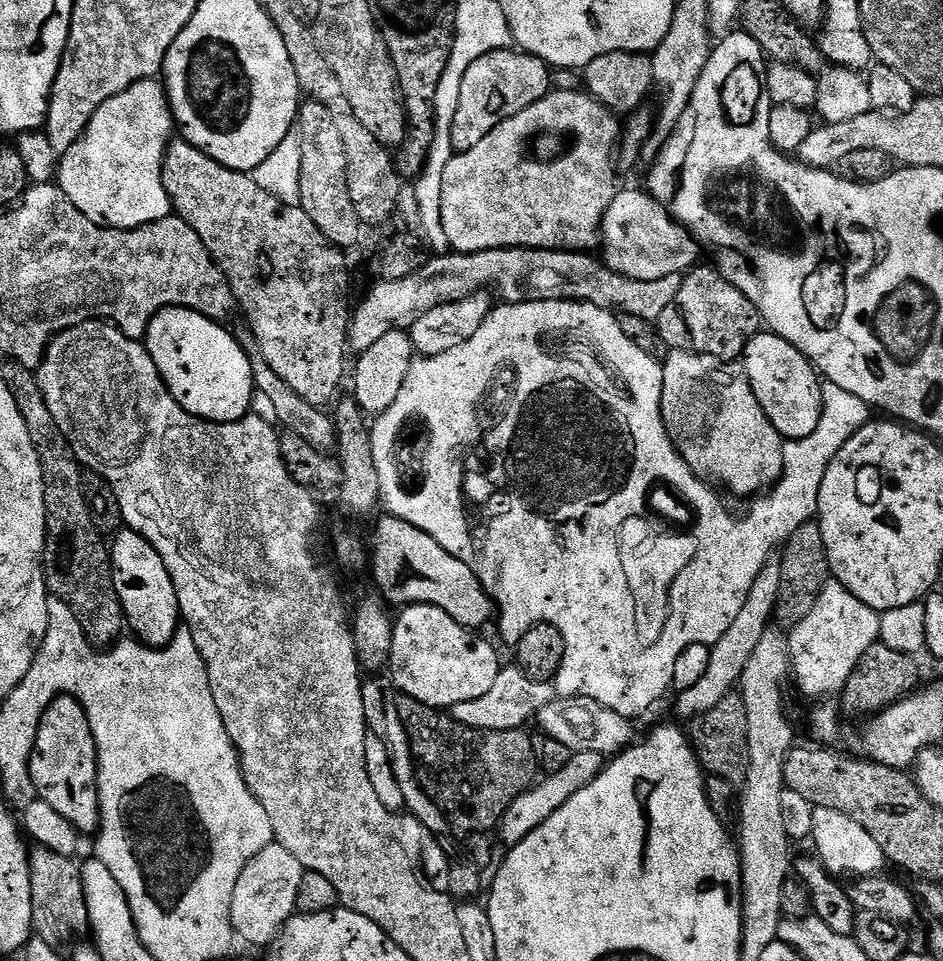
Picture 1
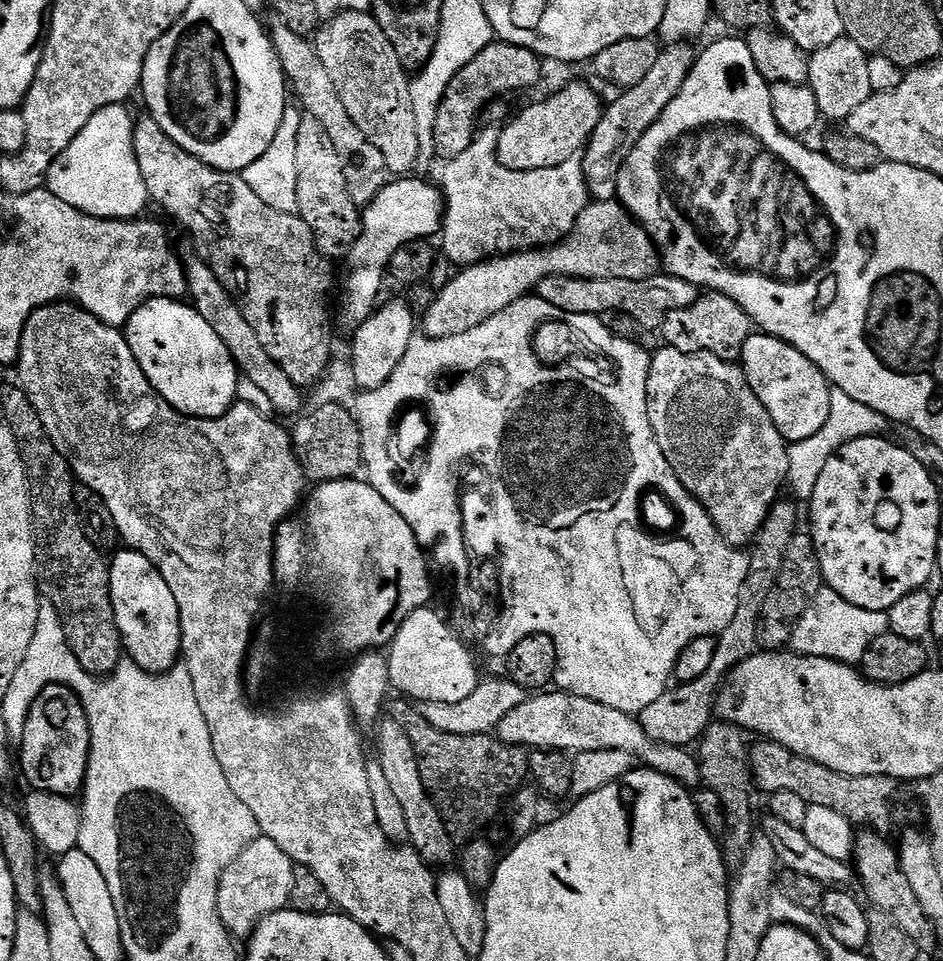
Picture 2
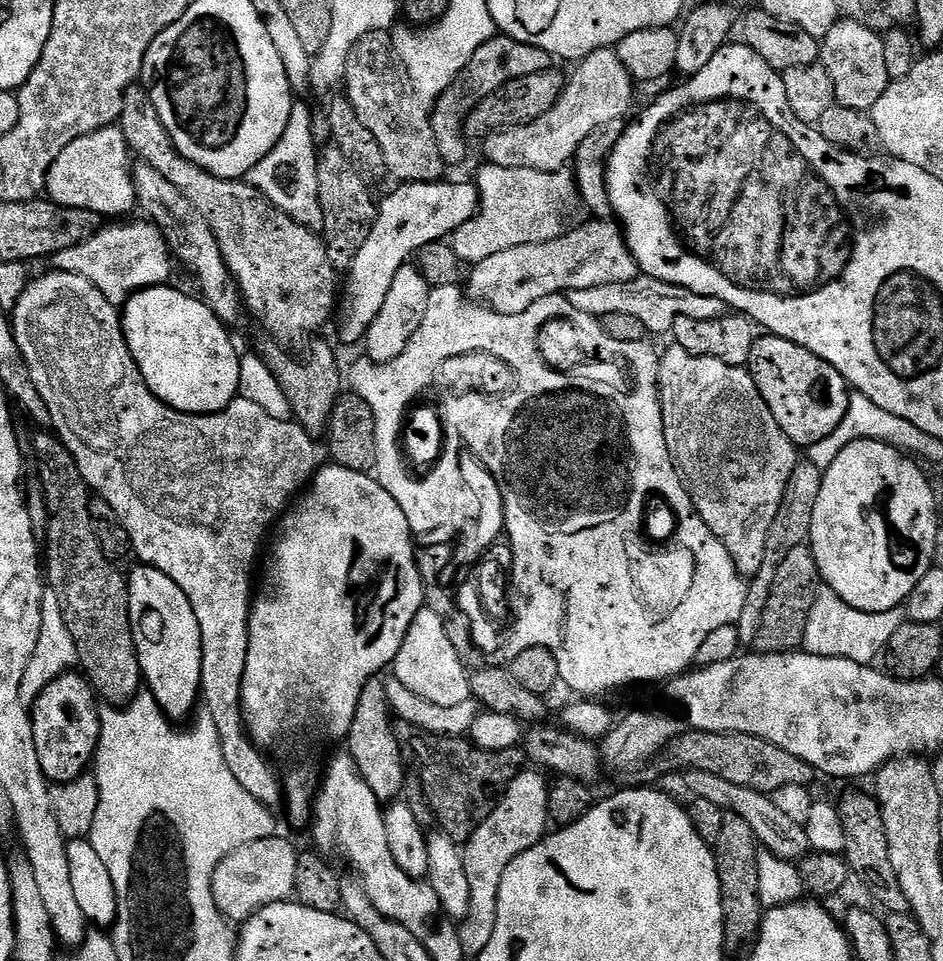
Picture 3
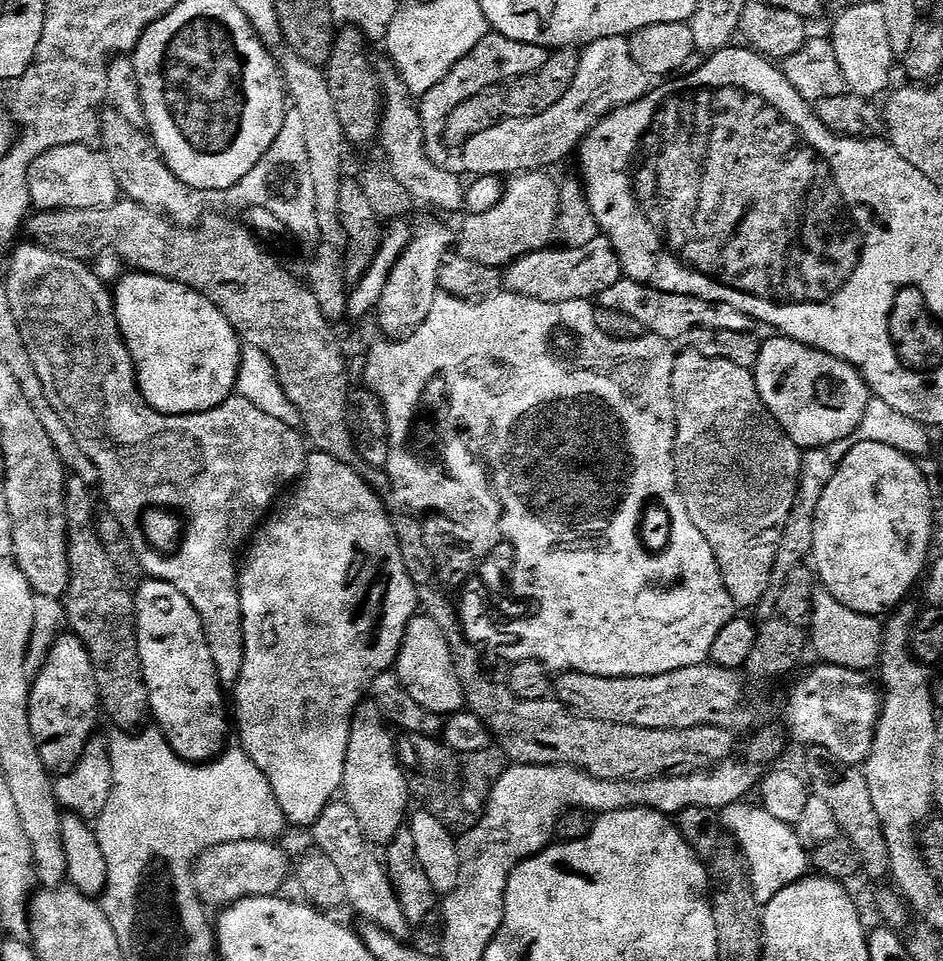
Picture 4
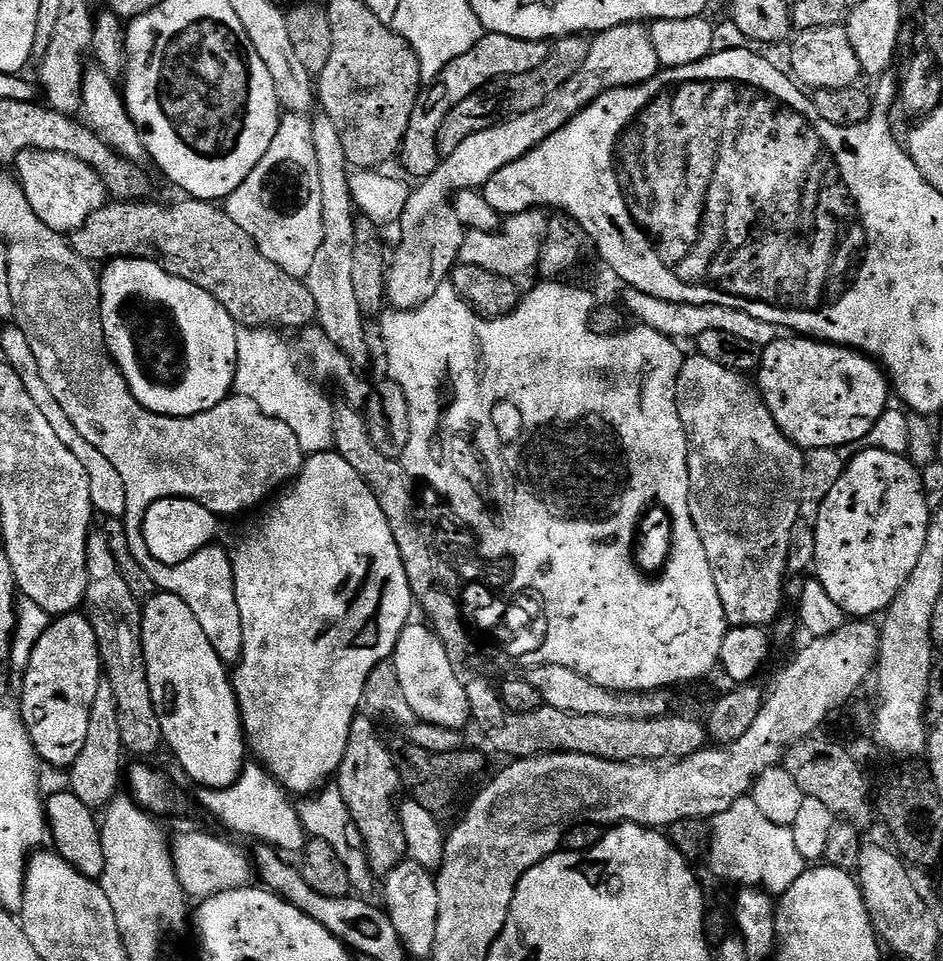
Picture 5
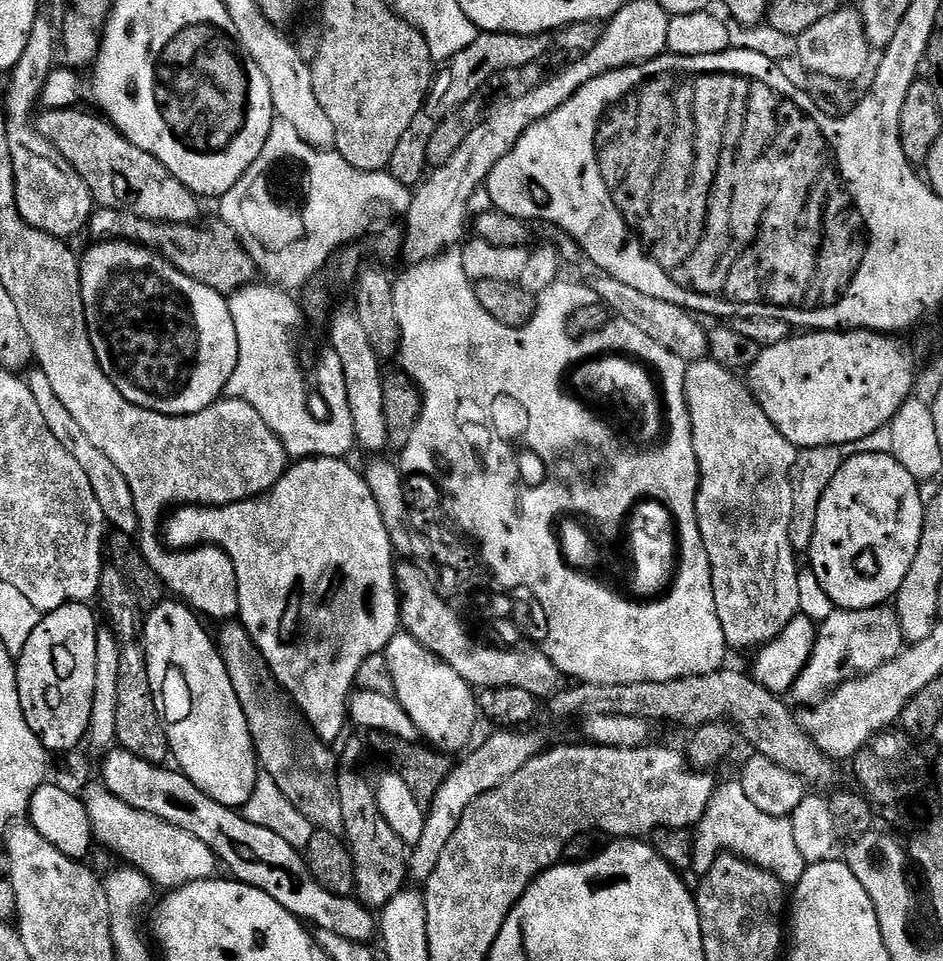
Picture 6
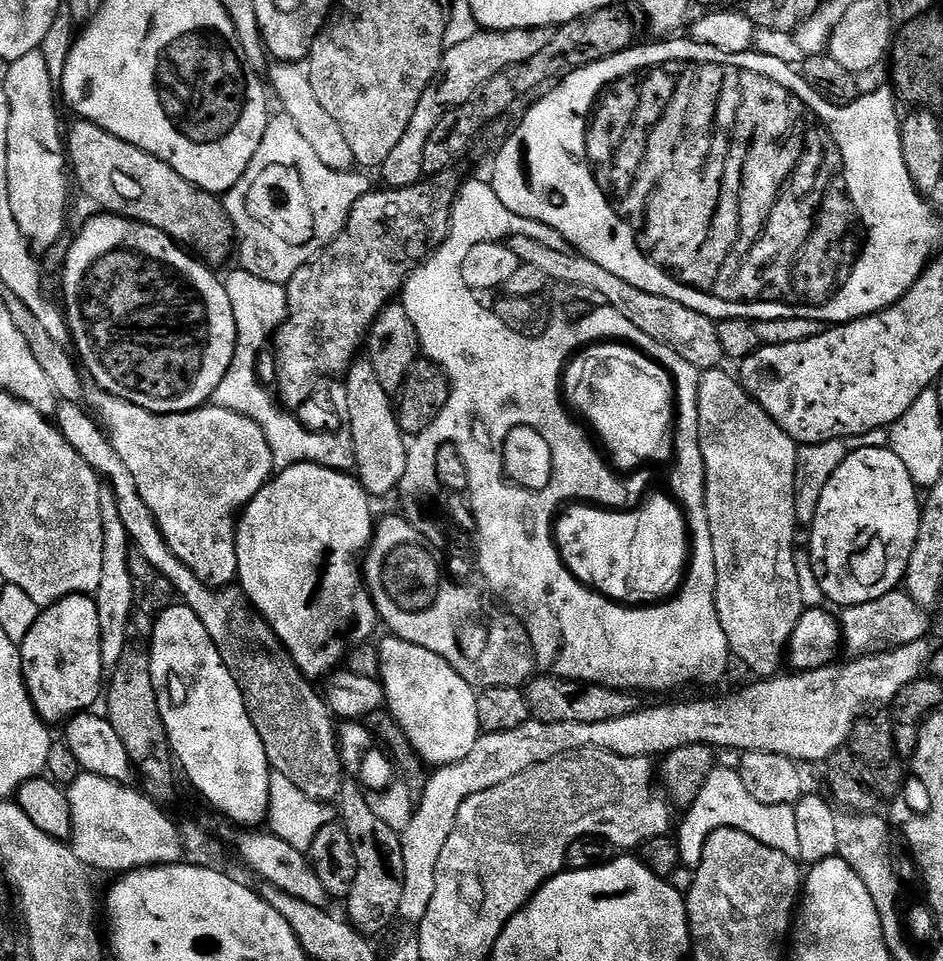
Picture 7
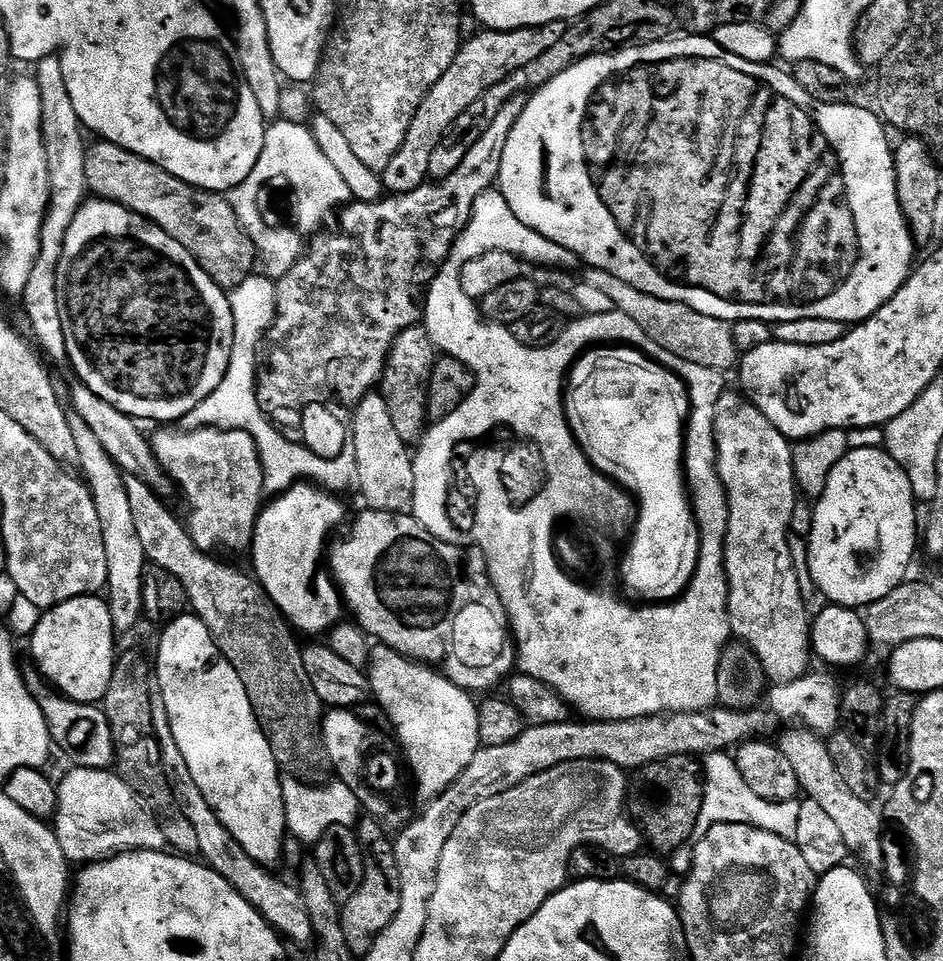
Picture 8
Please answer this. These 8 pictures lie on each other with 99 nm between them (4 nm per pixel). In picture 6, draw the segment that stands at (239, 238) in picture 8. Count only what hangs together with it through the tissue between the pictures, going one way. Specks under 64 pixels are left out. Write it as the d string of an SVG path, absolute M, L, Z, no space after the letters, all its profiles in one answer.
M79 107L50 108L41 111L34 123L42 135L74 166L86 182L93 201L101 208L120 208L144 220L167 224L194 224L201 219L201 197L191 192L158 158L146 154L127 140L103 115L91 116Z

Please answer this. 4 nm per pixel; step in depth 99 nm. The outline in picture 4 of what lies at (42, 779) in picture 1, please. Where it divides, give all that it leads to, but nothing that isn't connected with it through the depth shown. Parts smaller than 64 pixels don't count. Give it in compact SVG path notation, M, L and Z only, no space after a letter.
M61 634L48 652L45 664L35 673L28 698L30 730L49 773L63 774L73 768L97 731L96 719L101 716L92 656L78 637Z

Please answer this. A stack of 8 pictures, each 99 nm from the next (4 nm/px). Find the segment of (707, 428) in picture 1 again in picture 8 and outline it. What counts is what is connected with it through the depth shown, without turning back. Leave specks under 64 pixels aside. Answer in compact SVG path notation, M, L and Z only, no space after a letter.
M725 390L718 398L718 404L714 410L714 438L716 439L716 465L718 466L718 474L722 478L722 486L726 490L726 498L728 499L728 529L726 530L726 538L724 539L724 569L726 570L726 578L728 579L728 626L731 635L739 643L748 645L759 656L764 664L767 679L773 685L789 684L798 678L807 676L810 671L808 663L813 663L814 660L812 633L810 631L810 612L808 616L809 605L806 603L803 594L798 590L798 574L794 574L794 562L792 561L794 547L792 548L791 542L788 541L788 536L790 537L790 525L792 523L792 512L798 503L794 458L792 457L793 445L772 425L770 418L766 418L766 414L762 414L762 410L758 410L748 401L747 396L736 390L733 390L733 392L732 390Z

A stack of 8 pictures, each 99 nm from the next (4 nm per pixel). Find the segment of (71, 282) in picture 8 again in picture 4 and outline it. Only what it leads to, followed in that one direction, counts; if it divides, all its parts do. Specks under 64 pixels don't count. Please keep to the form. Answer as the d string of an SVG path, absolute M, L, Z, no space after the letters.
M136 270L121 275L114 288L114 303L124 345L130 350L136 367L136 383L144 400L154 410L167 416L189 416L217 408L236 392L242 341L230 322L226 322L218 306L210 303L201 292L190 290L173 280Z

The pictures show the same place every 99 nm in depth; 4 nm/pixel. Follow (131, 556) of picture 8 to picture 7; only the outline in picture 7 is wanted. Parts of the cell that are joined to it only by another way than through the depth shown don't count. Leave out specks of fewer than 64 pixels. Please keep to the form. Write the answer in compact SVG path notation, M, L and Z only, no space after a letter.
M104 494L100 498L102 510L102 526L104 527L104 545L102 546L102 582L94 594L98 606L98 626L102 642L102 662L105 669L117 668L120 660L129 651L128 623L132 620L132 607L137 603L134 598L134 586L130 578L130 541L126 534L126 526L122 526L122 518L118 514L115 495Z

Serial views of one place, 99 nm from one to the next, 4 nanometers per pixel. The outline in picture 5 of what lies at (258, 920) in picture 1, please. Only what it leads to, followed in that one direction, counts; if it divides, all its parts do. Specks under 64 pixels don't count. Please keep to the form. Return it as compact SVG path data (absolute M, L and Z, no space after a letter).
M184 832L181 836L171 837L172 861L178 882L185 896L193 901L209 900L214 894L235 888L247 888L254 880L254 864L240 848L235 848L220 836L208 832Z

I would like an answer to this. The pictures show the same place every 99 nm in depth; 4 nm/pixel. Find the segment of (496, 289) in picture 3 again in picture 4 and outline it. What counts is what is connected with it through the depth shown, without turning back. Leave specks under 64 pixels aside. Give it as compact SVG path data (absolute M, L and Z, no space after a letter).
M601 234L586 246L565 248L549 246L540 252L531 252L507 265L502 272L502 284L511 295L525 296L538 302L570 302L599 298L602 290L610 290L622 278L618 254L607 236Z

